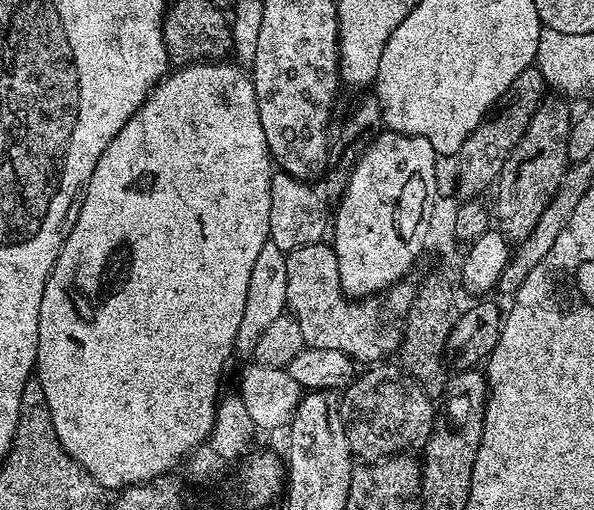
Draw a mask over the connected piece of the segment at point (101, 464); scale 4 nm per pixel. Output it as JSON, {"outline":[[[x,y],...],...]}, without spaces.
{"outline":[[[203,62],[175,67],[150,90],[150,97],[132,118],[128,118],[120,134],[108,142],[104,154],[100,154],[100,162],[96,162],[96,170],[92,170],[92,178],[81,193],[73,217],[74,225],[46,280],[44,298],[40,298],[36,378],[40,386],[44,386],[44,398],[48,398],[56,438],[60,438],[60,446],[64,446],[67,454],[73,456],[89,476],[98,475],[95,482],[107,490],[145,484],[155,476],[173,473],[182,459],[183,463],[195,448],[210,439],[214,419],[220,410],[218,387],[222,384],[222,371],[226,368],[226,359],[235,355],[234,343],[247,301],[248,278],[260,250],[270,239],[272,161],[264,138],[264,126],[260,126],[254,81],[241,72],[243,69],[237,63],[228,63]]]}

